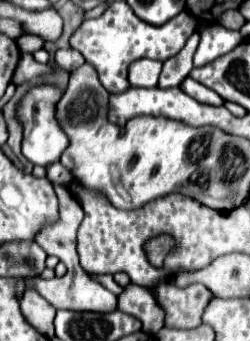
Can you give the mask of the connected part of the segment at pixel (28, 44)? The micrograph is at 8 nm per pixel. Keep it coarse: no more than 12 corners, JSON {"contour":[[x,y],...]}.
{"contour":[[36,35],[18,39],[20,51],[34,53],[44,47]]}

